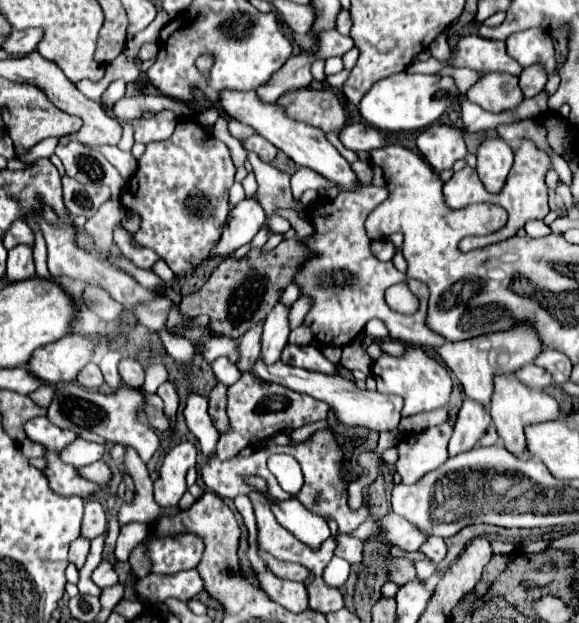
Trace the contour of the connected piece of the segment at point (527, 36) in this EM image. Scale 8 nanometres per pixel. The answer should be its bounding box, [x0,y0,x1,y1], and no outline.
[507,29,555,73]

